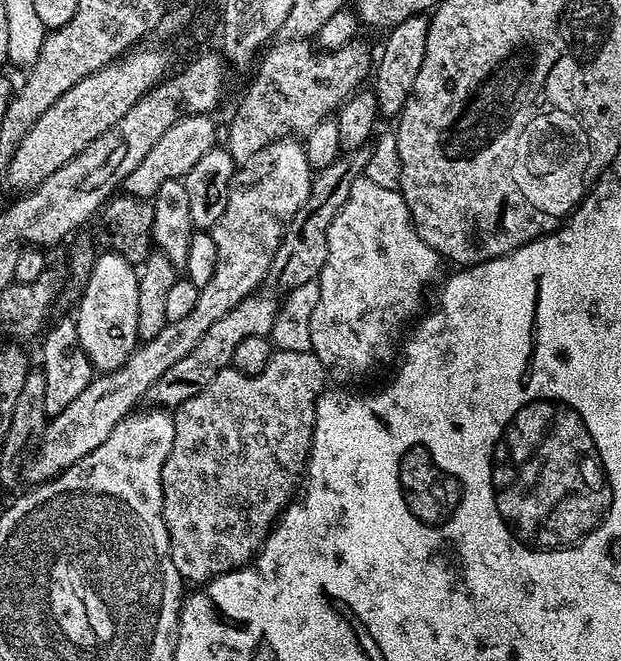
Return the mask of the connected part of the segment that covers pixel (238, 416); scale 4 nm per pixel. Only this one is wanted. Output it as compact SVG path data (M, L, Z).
M276 350L273 351L270 362L266 362L266 370L253 376L247 376L239 372L237 368L231 366L223 368L221 372L214 374L210 386L206 386L201 392L194 394L194 398L190 398L185 404L181 404L179 408L175 409L174 446L170 446L170 454L162 466L162 494L164 495L162 506L170 542L170 558L174 562L174 570L178 570L181 581L193 580L196 583L193 585L203 585L205 582L213 580L215 576L244 567L260 551L260 545L264 543L264 539L272 531L284 509L295 497L292 495L295 492L297 495L298 489L301 487L302 477L308 467L308 452L312 449L312 431L316 425L316 401L320 399L326 388L324 375L326 375L324 363L316 357L315 352L311 350L306 352Z

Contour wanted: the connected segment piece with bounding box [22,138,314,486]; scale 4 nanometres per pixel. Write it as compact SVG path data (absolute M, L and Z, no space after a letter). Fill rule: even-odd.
M296 138L274 141L258 155L253 156L247 166L237 171L232 178L232 189L226 202L226 210L223 211L222 218L218 218L218 222L210 229L214 246L218 246L218 266L214 270L214 278L210 278L210 282L206 282L206 286L200 288L200 297L194 305L194 310L190 310L190 314L179 322L168 322L158 335L143 341L121 368L97 375L90 382L90 386L86 386L86 390L82 390L82 394L78 394L78 398L74 398L74 402L70 402L66 410L62 410L62 414L49 419L48 425L44 428L44 439L40 441L38 451L29 460L27 468L22 473L23 479L29 480L27 482L29 485L42 484L53 476L59 476L65 468L74 466L79 460L86 458L86 454L98 450L98 446L102 446L102 442L110 438L110 430L114 430L114 426L118 426L120 420L125 420L132 415L139 405L136 403L147 397L150 386L154 386L154 382L158 382L158 378L162 378L162 374L166 374L166 370L170 370L174 362L186 358L186 354L190 354L190 350L194 350L194 346L202 342L202 334L206 334L206 330L210 330L210 326L214 326L218 318L226 318L226 314L230 314L230 310L234 310L238 302L253 295L259 289L256 287L268 280L268 271L274 262L274 254L282 242L284 231L310 194L313 175L312 166L307 161L305 145Z

